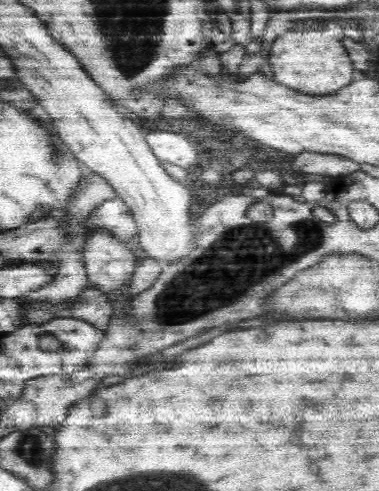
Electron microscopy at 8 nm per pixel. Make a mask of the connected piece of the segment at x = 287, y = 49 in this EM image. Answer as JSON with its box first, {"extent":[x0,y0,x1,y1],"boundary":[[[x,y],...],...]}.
{"extent":[268,20,356,94],"boundary":[[[316,20],[316,24],[312,26],[306,26],[306,22],[298,22],[294,28],[278,34],[268,48],[274,76],[296,90],[312,94],[328,94],[344,86],[348,80],[352,80],[352,74],[356,74],[356,70],[352,70],[352,60],[342,46],[344,38],[344,28],[334,20]]]}

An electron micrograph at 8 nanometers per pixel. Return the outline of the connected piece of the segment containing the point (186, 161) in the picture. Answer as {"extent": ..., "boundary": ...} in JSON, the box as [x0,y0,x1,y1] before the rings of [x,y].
{"extent":[143,129,199,170],"boundary":[[[156,129],[143,137],[159,162],[176,164],[187,170],[198,164],[199,154],[196,154],[194,140],[182,132]]]}

